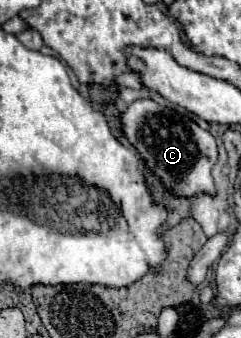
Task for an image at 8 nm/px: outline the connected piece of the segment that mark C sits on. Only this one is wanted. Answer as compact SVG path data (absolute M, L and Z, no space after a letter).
M139 99L127 107L121 115L121 123L131 145L141 153L147 167L161 177L173 195L193 197L199 193L215 193L211 167L217 161L217 143L215 137L201 129L193 119L183 117L153 99Z

